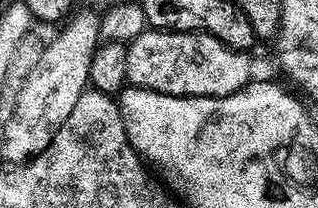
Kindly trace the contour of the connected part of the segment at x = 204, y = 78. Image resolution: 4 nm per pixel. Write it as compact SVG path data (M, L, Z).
M146 28L127 44L129 86L172 97L224 97L255 78L253 54L234 50L218 38L198 31Z

